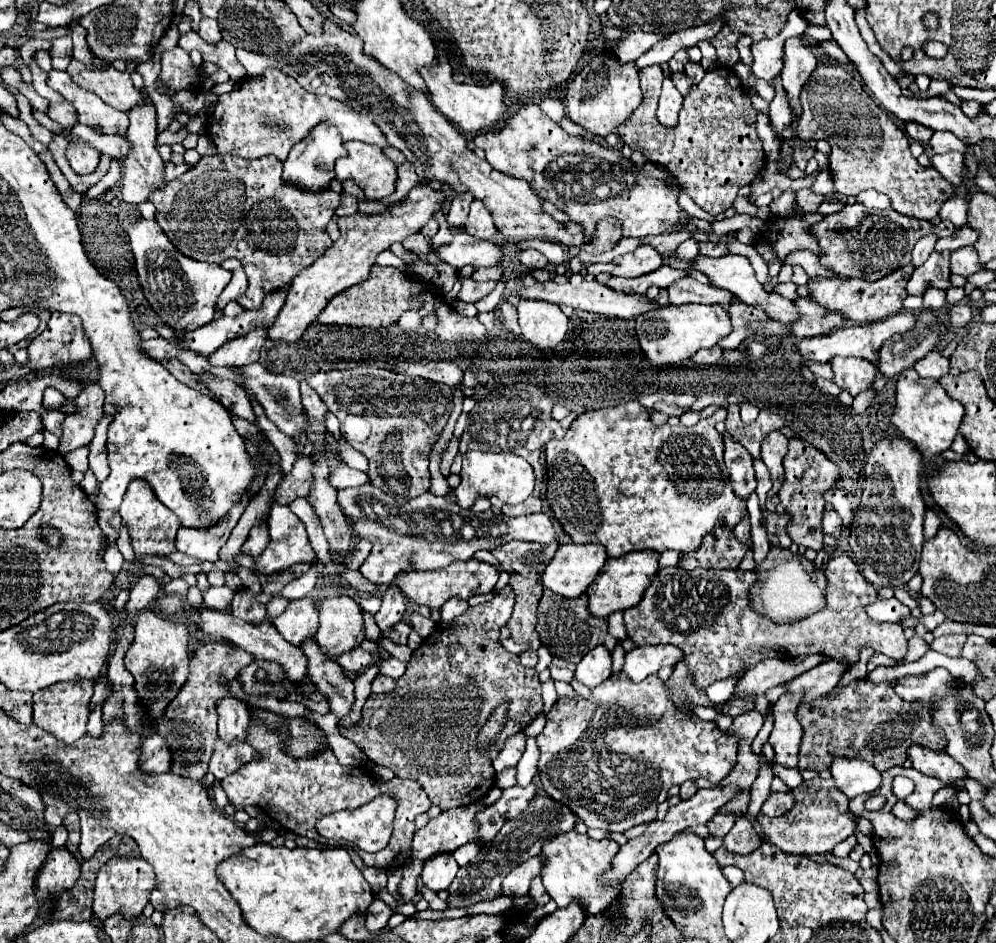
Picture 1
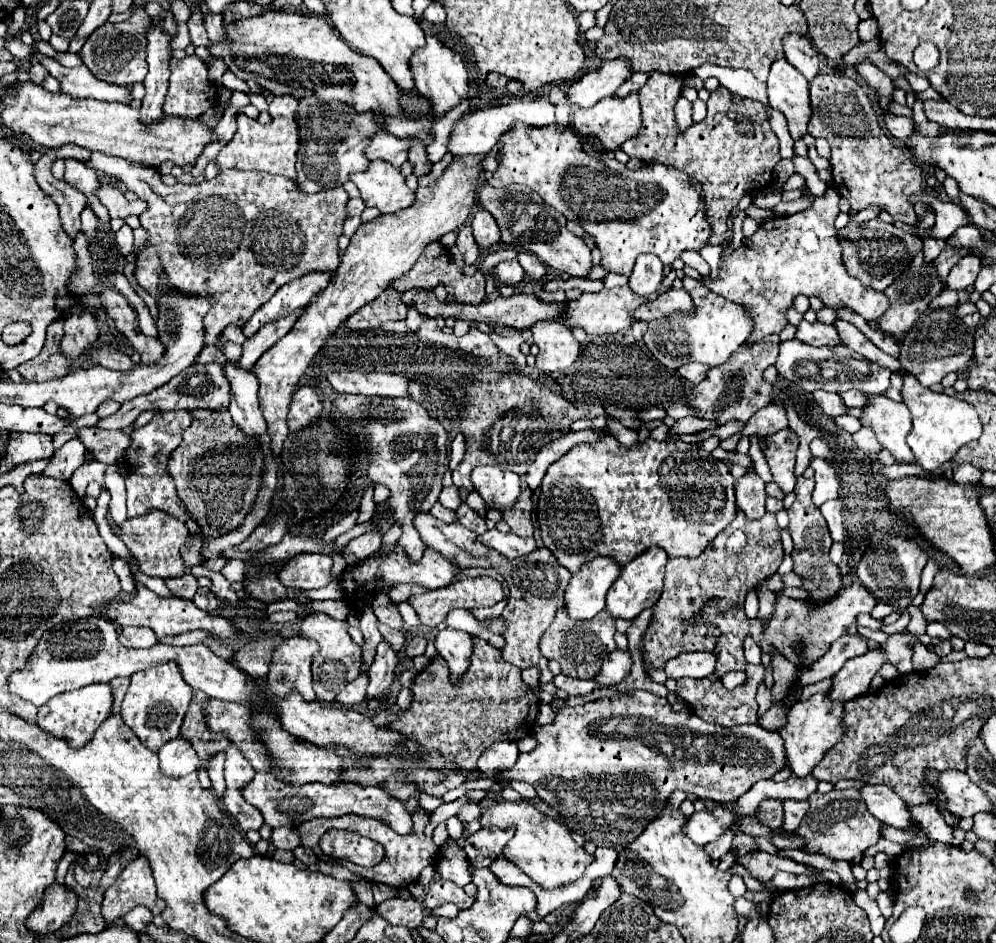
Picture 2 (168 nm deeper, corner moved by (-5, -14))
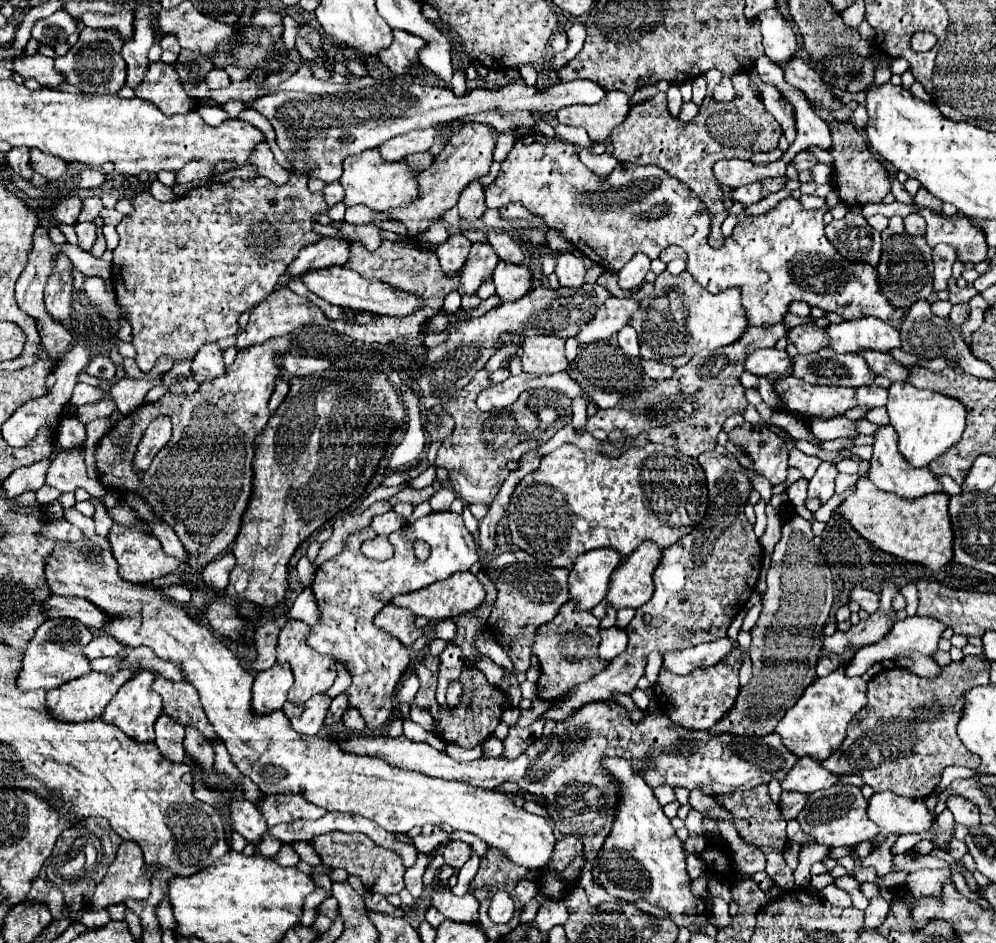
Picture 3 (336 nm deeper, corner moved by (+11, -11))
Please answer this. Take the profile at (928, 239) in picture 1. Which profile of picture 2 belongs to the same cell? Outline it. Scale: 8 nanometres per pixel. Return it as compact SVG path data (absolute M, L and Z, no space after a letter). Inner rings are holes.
M926 237L926 239L924 239L924 259L934 261L934 259L940 255L940 251L944 251L944 247L946 247L946 241Z

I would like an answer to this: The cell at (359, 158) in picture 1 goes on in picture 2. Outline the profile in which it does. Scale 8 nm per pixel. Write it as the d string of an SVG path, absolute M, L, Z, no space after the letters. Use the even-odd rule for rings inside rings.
M380 159L372 161L362 173L350 175L350 181L360 189L366 207L376 207L380 213L394 213L414 203L414 193L406 187L402 173Z

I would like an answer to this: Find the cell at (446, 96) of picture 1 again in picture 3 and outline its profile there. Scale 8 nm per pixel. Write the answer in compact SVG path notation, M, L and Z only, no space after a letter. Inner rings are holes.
M402 30L392 32L392 44L384 48L384 52L380 52L378 58L392 70L394 76L406 76L410 74L410 62L418 62L418 50L424 46L424 40Z

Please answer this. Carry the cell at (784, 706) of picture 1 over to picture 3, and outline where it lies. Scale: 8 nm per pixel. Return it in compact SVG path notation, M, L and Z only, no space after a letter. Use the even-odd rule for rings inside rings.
M840 666L832 674L818 678L812 686L804 690L800 700L778 722L776 732L782 736L784 746L798 758L812 756L816 760L826 760L836 748L840 748L846 736L848 722L864 704L866 704L866 682L862 678L848 678L844 666Z

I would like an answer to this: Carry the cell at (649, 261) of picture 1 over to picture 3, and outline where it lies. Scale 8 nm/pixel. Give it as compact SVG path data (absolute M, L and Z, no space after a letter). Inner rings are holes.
M642 252L636 254L620 272L618 272L618 284L620 288L624 290L632 290L632 288L638 288L644 280L644 276L648 274L650 270L650 258L644 256Z

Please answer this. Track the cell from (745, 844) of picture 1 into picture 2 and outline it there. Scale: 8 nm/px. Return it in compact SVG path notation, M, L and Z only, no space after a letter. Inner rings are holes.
M752 851L744 857L738 859L754 879L758 879L760 883L768 885L770 879L778 873L778 871L786 871L786 873L794 873L794 875L802 875L802 873L814 873L812 867L804 865L804 863L796 863L788 857L778 857L778 855L770 855L766 851Z

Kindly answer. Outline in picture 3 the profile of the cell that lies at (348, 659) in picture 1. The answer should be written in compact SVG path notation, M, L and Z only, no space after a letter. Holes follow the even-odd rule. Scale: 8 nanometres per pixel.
M318 694L310 698L304 706L298 706L298 708L286 702L282 712L286 714L286 718L290 720L290 726L296 732L300 732L302 736L316 736L324 724L328 706L330 706L330 700L324 694Z

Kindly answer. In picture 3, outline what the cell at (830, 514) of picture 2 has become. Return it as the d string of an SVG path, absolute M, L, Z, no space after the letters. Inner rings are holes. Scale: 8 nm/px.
M822 462L820 468L816 470L816 474L812 476L810 484L808 484L808 496L816 496L822 502L826 502L828 498L834 496L834 480L836 480L836 466Z

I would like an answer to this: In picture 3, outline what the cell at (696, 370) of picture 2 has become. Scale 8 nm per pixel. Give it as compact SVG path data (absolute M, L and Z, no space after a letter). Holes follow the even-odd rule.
M642 360L642 368L644 368L644 374L652 380L670 378L672 372L674 372L672 366L666 366L666 364L660 364L660 362L654 362L654 360Z

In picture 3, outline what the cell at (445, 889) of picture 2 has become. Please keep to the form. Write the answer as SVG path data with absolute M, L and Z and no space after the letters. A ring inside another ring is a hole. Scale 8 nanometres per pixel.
M436 886L432 890L432 906L452 922L462 924L478 922L478 900L470 892L464 896L456 896L452 894L452 890Z

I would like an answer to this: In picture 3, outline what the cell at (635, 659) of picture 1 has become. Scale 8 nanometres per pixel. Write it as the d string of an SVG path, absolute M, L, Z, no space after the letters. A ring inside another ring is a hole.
M720 638L714 642L698 644L698 646L688 648L688 650L668 652L664 656L664 668L668 668L674 674L688 674L696 668L718 664L720 660L724 660L724 656L728 656L734 650L744 652L738 642L732 642L728 638Z

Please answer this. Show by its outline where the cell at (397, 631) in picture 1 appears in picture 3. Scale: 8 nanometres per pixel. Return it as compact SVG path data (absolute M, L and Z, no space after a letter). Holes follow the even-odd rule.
M388 604L376 616L376 626L384 628L392 636L396 636L404 646L410 646L410 644L414 644L414 640L418 640L424 634L424 630L420 626L416 626L414 620L416 620L416 616L412 612L398 608L394 604Z

